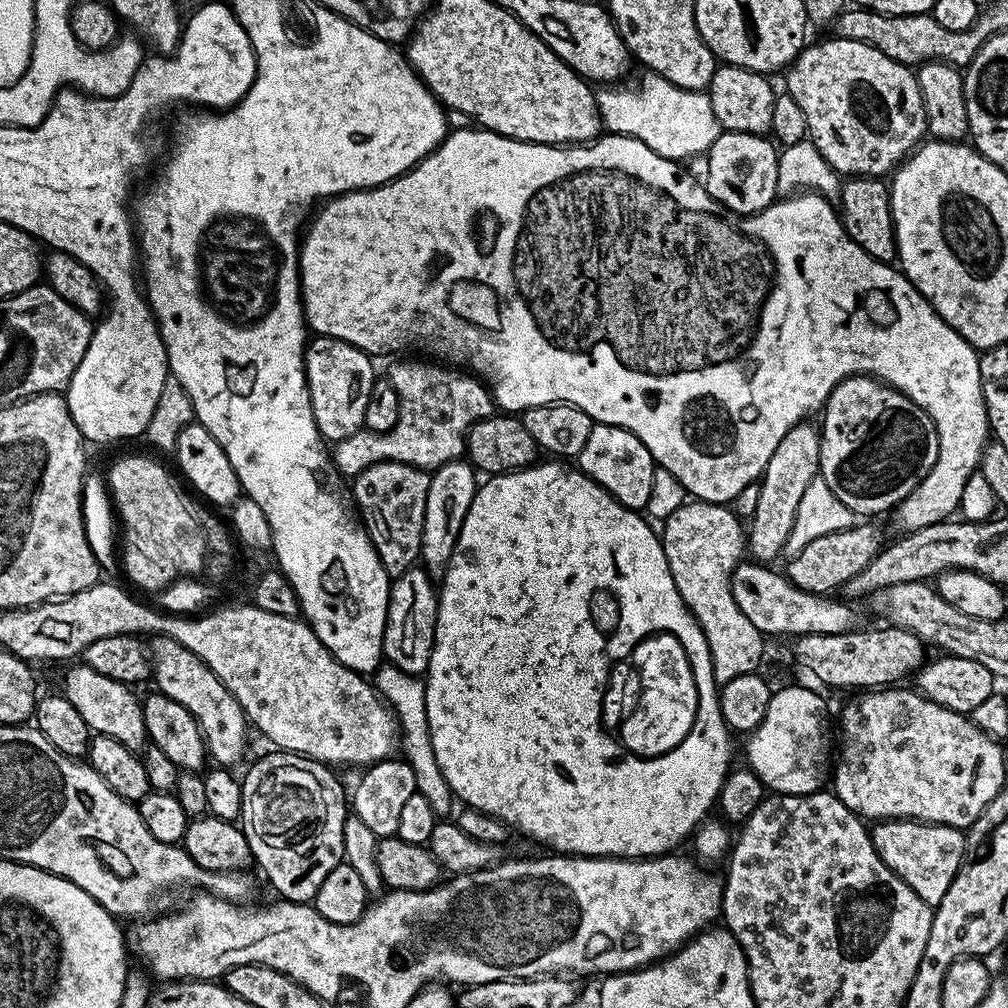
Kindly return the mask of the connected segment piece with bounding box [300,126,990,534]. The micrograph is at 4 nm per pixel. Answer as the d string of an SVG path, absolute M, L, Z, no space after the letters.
M479 126L449 131L444 141L426 159L419 160L416 167L409 172L402 173L397 180L391 180L388 184L379 184L377 188L364 188L360 192L347 192L341 196L334 196L319 205L318 211L320 213L316 217L314 217L315 215L311 217L300 245L300 299L304 302L304 319L307 327L311 331L313 328L312 332L316 336L332 336L334 339L344 340L369 354L400 352L403 348L417 348L420 351L417 353L427 354L437 361L447 362L452 366L467 366L473 373L479 374L484 383L488 385L495 407L508 414L523 414L527 408L534 406L558 403L573 404L575 408L582 409L595 423L613 424L634 433L646 446L646 450L650 450L653 461L659 467L670 470L670 474L674 474L674 478L678 478L678 482L682 482L685 493L689 497L695 498L697 501L723 505L735 501L736 495L742 490L746 490L746 486L759 481L760 477L764 475L766 462L770 462L770 454L774 454L775 448L778 447L778 442L782 442L782 438L786 438L786 434L795 424L807 421L811 417L808 416L811 412L819 413L823 409L824 403L828 401L828 396L834 390L834 386L841 384L848 376L861 374L875 376L883 384L891 384L899 392L906 394L906 398L913 400L919 408L926 409L938 434L940 449L930 474L926 474L926 478L922 478L920 485L894 509L896 524L901 528L899 531L904 534L917 532L926 526L934 526L938 522L949 519L959 509L962 489L966 486L966 478L973 476L979 469L984 446L990 440L988 415L986 414L982 382L980 381L980 356L977 349L968 344L966 338L959 336L932 309L925 296L905 278L903 272L897 270L892 264L883 264L881 260L874 259L870 254L866 254L866 250L862 250L862 246L858 246L851 240L846 234L837 209L829 197L805 191L803 194L796 194L791 198L777 199L766 210L757 212L755 216L738 216L730 209L722 207L714 198L710 198L703 183L697 177L695 180L690 173L683 172L680 168L683 167L677 161L659 156L654 150L650 150L650 146L646 146L641 140L636 140L632 136L604 134L583 146L557 146L554 144L525 144L523 140L512 140L508 136L499 136L496 132L489 132L488 129Z

